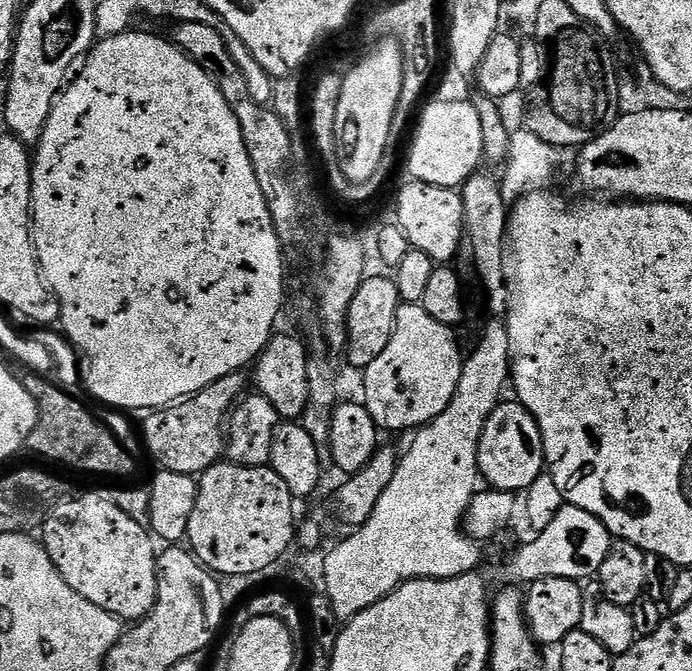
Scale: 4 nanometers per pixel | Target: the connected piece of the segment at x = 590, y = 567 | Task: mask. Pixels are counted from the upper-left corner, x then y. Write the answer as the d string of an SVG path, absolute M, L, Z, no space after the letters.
M564 504L550 526L535 533L532 538L529 544L522 545L509 558L508 565L504 568L505 574L512 579L509 581L531 582L541 580L543 576L553 576L584 582L587 576L595 577L599 573L602 562L606 562L606 554L610 554L614 539L607 526L594 514L573 504Z

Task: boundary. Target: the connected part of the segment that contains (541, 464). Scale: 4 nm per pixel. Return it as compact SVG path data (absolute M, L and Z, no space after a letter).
M501 402L496 405L496 409L490 414L486 426L480 435L480 444L476 447L476 466L479 475L482 477L489 489L497 492L523 493L527 490L539 475L546 472L546 461L544 458L544 443L540 427L534 417L524 409L524 405L519 402Z

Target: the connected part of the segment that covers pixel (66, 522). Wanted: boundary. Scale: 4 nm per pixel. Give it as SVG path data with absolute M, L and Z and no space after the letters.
M88 492L85 496L65 499L52 509L42 525L42 543L50 554L54 566L66 578L66 582L86 602L94 602L102 610L119 616L121 621L139 622L152 611L156 604L156 558L157 545L145 525L137 522L131 511L119 508L112 500L107 500L100 492Z

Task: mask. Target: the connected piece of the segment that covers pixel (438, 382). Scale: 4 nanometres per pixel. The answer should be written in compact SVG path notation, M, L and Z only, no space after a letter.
M401 303L394 334L386 350L362 372L362 403L370 418L374 418L377 429L384 431L385 428L388 432L404 432L407 428L419 430L450 406L454 390L458 390L458 378L466 372L456 334L442 322L430 318L423 303Z

